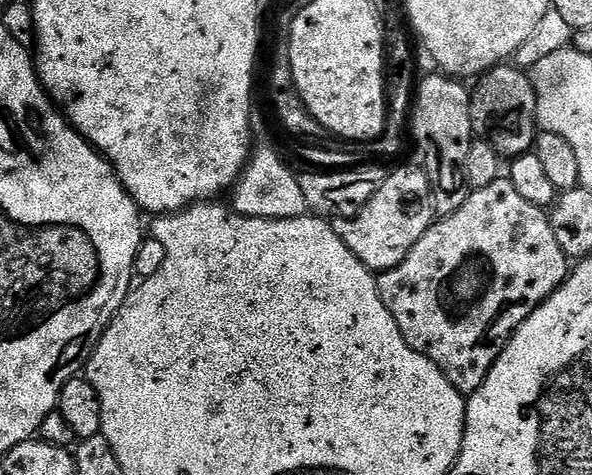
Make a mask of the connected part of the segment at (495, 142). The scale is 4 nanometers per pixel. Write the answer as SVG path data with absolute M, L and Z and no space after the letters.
M499 65L486 72L477 80L478 88L473 88L470 96L475 136L485 139L503 157L525 155L533 148L538 121L531 76L510 66L514 65Z

